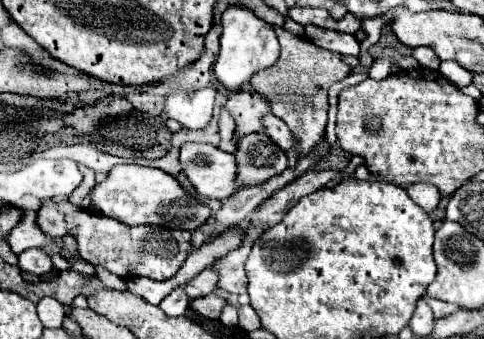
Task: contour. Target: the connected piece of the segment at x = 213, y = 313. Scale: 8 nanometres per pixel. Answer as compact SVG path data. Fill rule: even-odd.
M209 294L209 296L201 296L201 298L197 298L197 300L191 300L189 306L191 306L195 312L199 312L201 316L211 318L211 320L217 320L219 314L221 314L221 308L223 308L225 304L227 304L227 302L225 302L223 298L215 296L215 294Z

